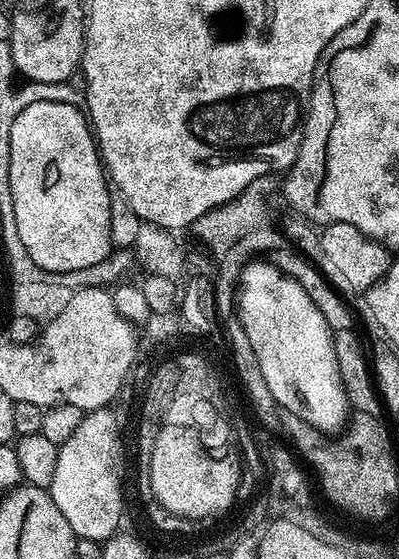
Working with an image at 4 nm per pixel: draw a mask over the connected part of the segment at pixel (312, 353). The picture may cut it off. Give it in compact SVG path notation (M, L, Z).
M251 259L243 264L242 274L236 285L236 320L242 324L252 344L256 361L264 374L264 382L268 384L279 409L283 413L290 412L286 414L293 419L308 422L322 432L332 434L341 429L348 419L351 407L337 370L336 352L333 350L334 332L325 321L324 314L316 308L315 303L300 286L300 282L282 272L269 259Z

